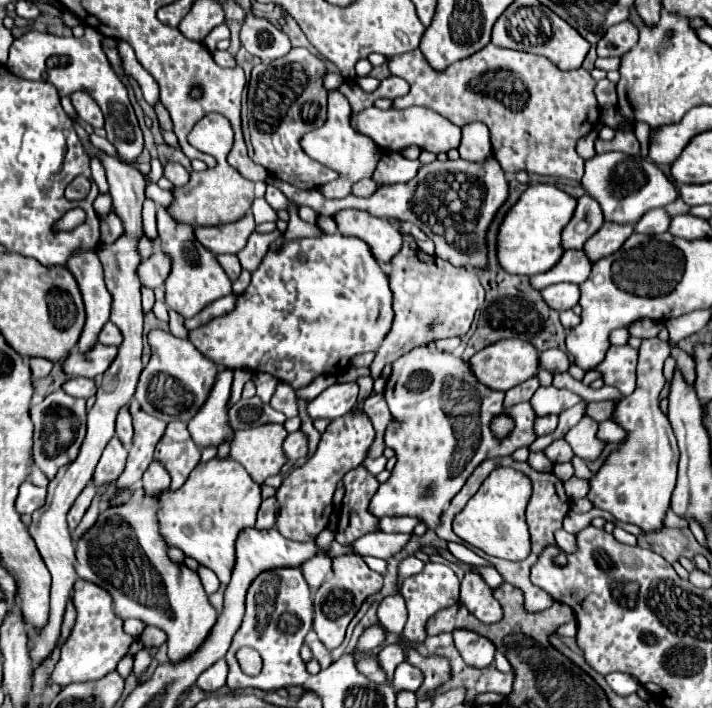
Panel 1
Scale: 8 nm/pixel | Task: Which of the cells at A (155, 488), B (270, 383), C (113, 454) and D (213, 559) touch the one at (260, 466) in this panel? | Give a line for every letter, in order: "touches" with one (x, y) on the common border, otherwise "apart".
A: apart
B: apart
C: apart
D: touches (245, 470)

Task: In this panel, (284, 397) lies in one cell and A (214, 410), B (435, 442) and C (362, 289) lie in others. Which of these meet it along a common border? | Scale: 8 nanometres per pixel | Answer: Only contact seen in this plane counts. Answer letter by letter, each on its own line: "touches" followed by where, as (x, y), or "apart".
A: apart
B: apart
C: touches (287, 385)

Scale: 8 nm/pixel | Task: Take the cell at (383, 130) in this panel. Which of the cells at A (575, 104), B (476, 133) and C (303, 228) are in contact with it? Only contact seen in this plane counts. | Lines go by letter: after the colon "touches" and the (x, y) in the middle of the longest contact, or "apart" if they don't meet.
A: touches (429, 109)
B: touches (460, 137)
C: apart

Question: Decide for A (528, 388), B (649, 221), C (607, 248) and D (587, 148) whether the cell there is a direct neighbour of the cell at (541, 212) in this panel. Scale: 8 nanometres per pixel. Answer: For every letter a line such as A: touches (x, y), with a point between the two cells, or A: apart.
A: apart
B: apart
C: apart
D: apart

